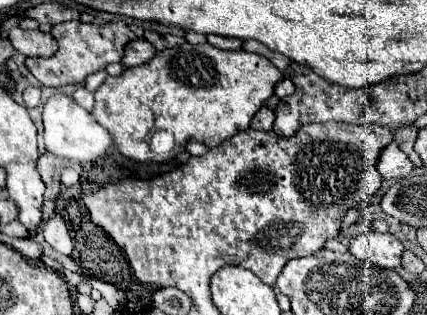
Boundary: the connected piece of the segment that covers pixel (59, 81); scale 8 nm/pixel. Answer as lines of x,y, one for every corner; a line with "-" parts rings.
80,20
74,22
62,22
52,28
54,38
58,40
58,52
50,58
26,58
26,66
32,76
36,76
44,86
64,86
64,84
76,84
84,82
84,78
92,72
104,70
112,62
120,62
124,56
124,46
134,40
134,34
124,22
118,22
116,26
94,26
84,24

